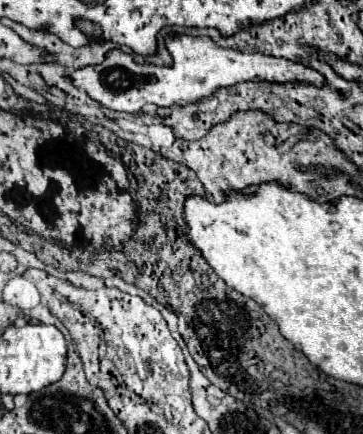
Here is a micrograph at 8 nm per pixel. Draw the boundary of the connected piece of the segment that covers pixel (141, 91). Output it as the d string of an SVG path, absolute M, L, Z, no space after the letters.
M168 35L166 49L172 55L170 67L156 67L146 63L136 63L122 49L112 49L106 53L104 61L98 65L86 65L70 73L72 85L84 89L94 101L112 111L140 113L146 103L154 103L158 107L172 105L190 105L204 97L210 97L220 87L230 87L242 81L254 81L256 77L262 81L310 81L312 85L322 85L324 77L294 61L268 57L262 53L244 53L238 49L226 49L216 45L210 37L190 37L190 35Z

